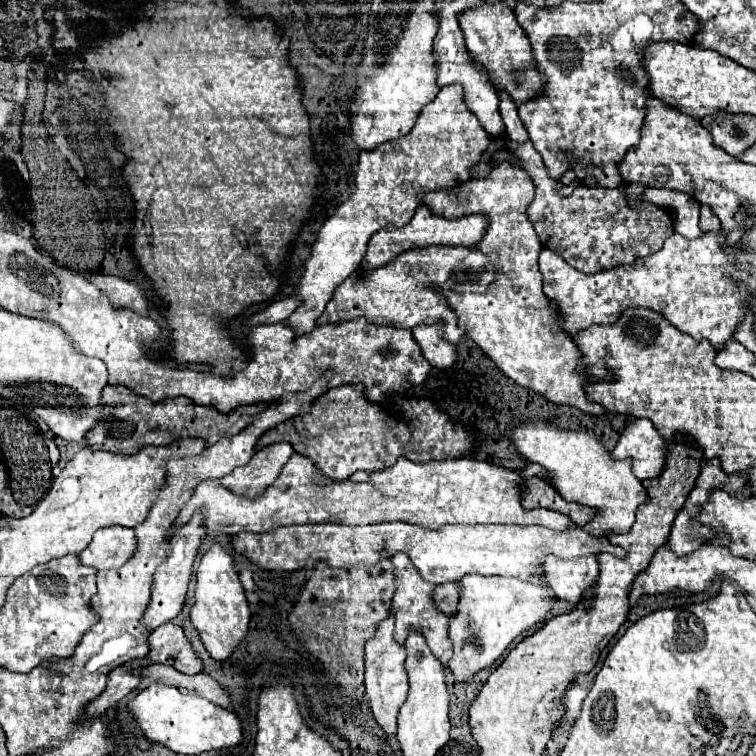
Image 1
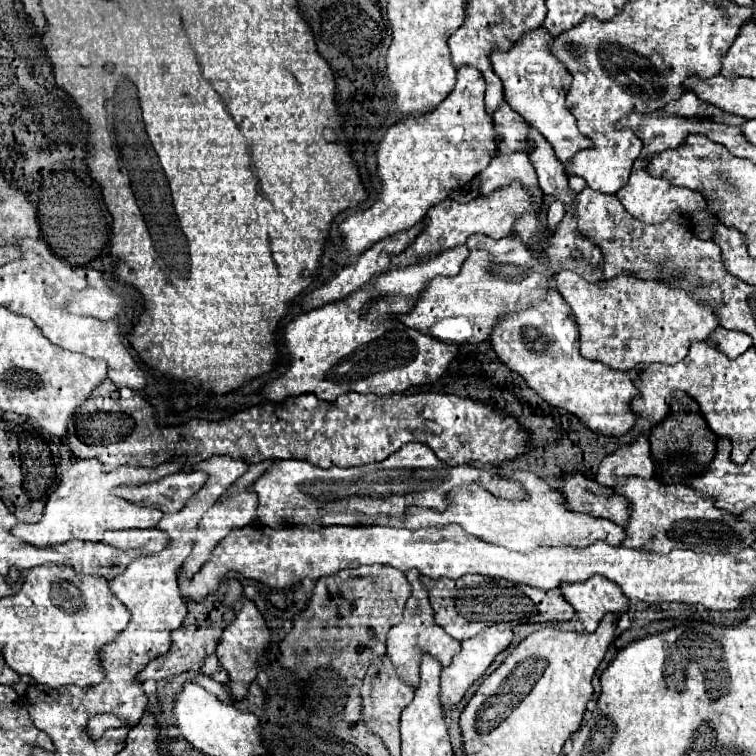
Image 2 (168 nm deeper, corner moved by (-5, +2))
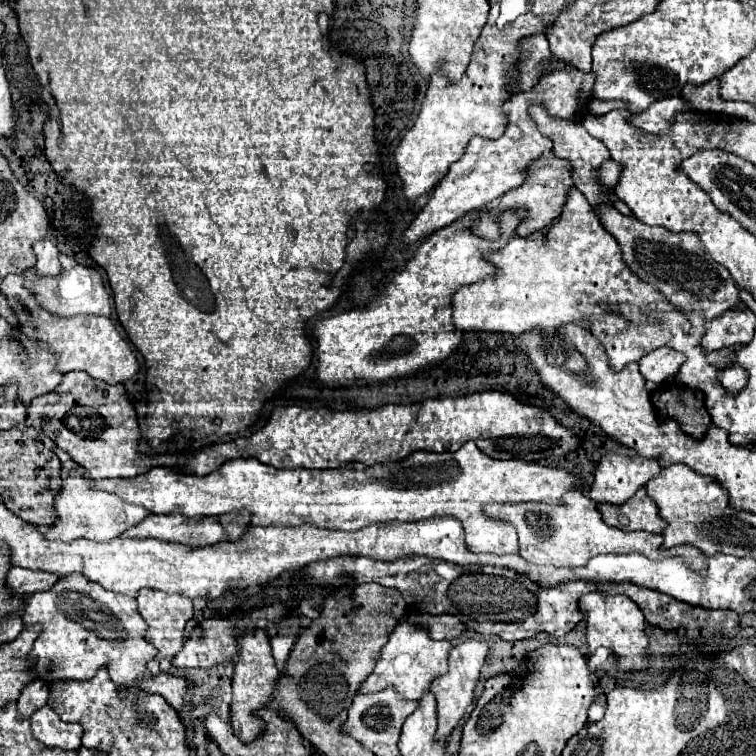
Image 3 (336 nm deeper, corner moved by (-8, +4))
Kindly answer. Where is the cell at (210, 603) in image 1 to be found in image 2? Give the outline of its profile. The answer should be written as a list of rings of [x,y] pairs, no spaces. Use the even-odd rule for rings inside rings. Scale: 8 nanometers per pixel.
[[[229,579],[227,581],[227,597],[225,597],[225,605],[231,607],[235,603],[241,603],[241,609],[237,609],[237,615],[235,615],[235,621],[231,625],[225,627],[223,635],[221,635],[221,641],[217,645],[217,657],[219,657],[219,663],[221,667],[229,673],[229,685],[231,685],[231,695],[241,701],[247,697],[247,689],[249,685],[255,681],[257,677],[257,669],[259,669],[259,657],[269,649],[269,643],[271,643],[271,633],[259,613],[259,609],[255,607],[253,601],[245,599],[243,597],[243,589],[239,585],[239,581],[235,579]]]

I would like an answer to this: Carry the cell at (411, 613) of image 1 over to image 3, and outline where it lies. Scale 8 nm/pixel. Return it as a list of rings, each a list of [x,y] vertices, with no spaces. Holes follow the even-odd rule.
[[[402,621],[394,633],[390,635],[388,643],[380,651],[380,659],[372,671],[372,675],[362,683],[360,691],[370,693],[370,691],[380,691],[388,685],[396,687],[400,697],[404,699],[414,699],[418,701],[434,681],[434,677],[446,673],[448,669],[448,653],[454,647],[454,641],[434,641],[426,629],[420,629],[412,621]]]

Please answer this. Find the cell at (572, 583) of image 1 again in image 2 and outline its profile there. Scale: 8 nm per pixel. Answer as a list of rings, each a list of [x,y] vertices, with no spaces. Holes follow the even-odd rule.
[[[601,575],[587,579],[587,583],[563,583],[561,591],[563,591],[563,597],[573,605],[573,609],[579,615],[587,633],[595,631],[607,613],[613,613],[619,619],[621,615],[625,615],[629,611],[629,599],[623,595],[623,591],[619,591],[619,587],[615,587],[615,583],[611,583],[609,579],[603,579]]]

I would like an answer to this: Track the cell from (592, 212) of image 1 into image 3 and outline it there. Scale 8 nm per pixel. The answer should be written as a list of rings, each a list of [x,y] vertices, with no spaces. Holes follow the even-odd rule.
[[[598,203],[594,211],[604,229],[622,247],[622,259],[628,269],[644,279],[650,287],[660,291],[670,305],[688,313],[700,313],[706,321],[712,321],[732,309],[744,309],[736,281],[730,277],[726,267],[718,265],[702,249],[702,241],[698,241],[696,233],[670,233],[662,227],[644,225],[632,215],[622,215],[608,203]]]

